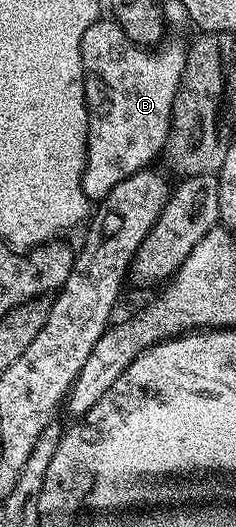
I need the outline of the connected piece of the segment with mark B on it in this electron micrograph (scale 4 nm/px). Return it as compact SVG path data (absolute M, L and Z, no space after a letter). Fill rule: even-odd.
M101 17L81 37L81 61L83 62L83 92L87 102L87 160L83 170L83 192L88 200L105 198L113 185L121 185L125 177L150 168L155 158L167 146L167 134L171 132L173 97L177 97L179 82L185 71L187 47L168 38L154 49L140 47L124 33L114 18Z

